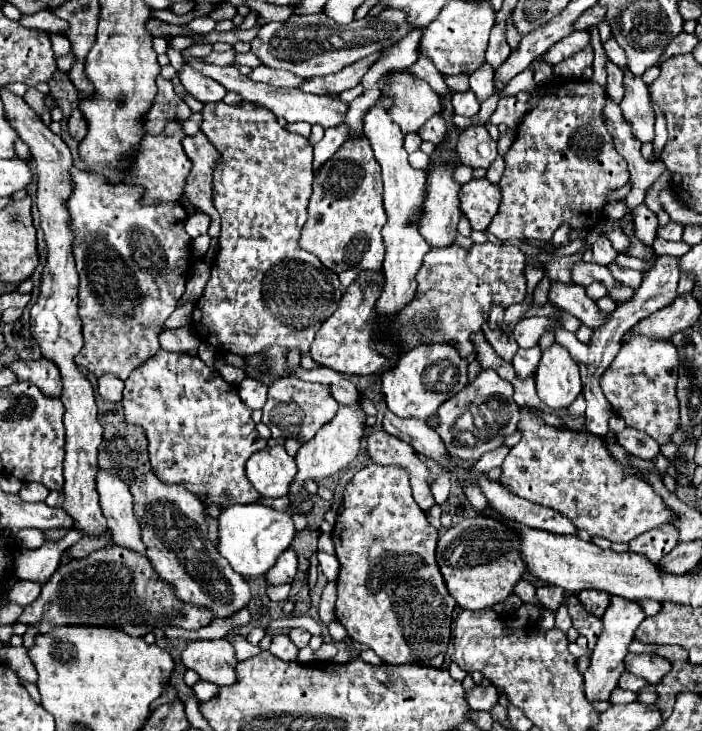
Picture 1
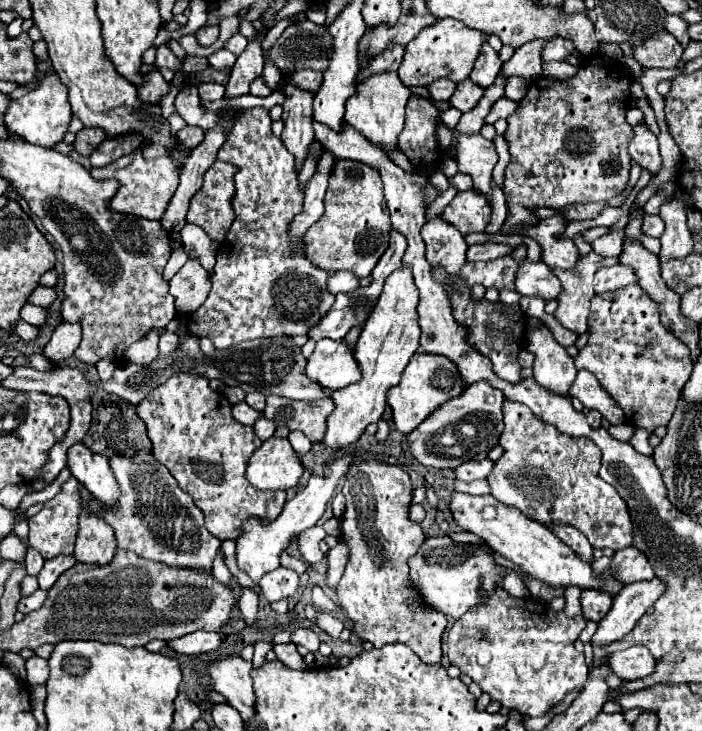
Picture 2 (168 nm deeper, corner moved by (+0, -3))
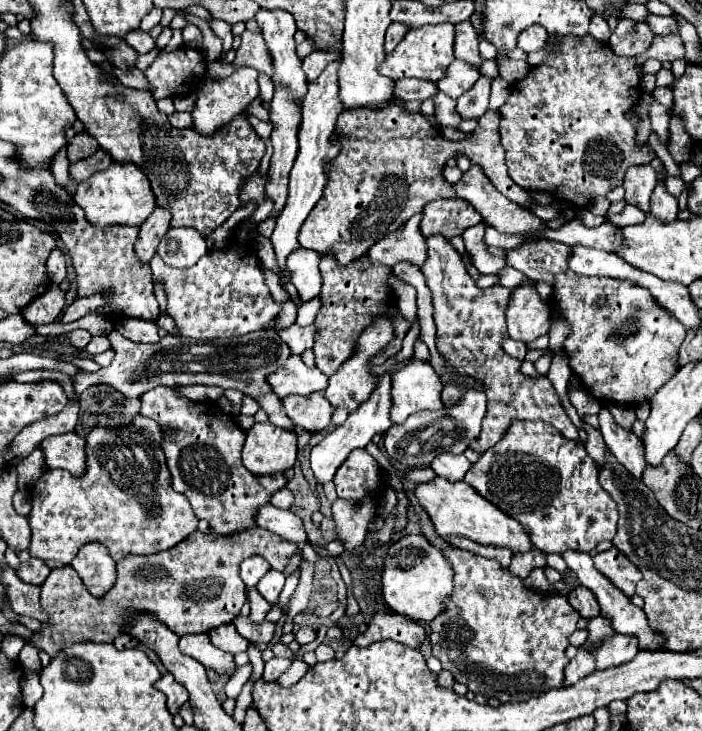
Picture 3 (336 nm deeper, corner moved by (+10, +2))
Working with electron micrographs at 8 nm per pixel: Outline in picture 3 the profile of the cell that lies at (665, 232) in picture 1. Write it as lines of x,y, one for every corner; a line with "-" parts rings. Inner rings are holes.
627,205
621,213
611,215
607,221
617,227
625,227
625,225
637,225
637,223
641,223
641,219
645,219
645,213
633,205

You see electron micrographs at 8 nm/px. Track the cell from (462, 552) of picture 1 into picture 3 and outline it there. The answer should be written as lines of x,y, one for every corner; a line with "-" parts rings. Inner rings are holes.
407,535
395,541
381,567
381,595
389,609
415,623
427,623
441,613
443,601
453,587
453,569
445,563
441,549
435,549
421,535

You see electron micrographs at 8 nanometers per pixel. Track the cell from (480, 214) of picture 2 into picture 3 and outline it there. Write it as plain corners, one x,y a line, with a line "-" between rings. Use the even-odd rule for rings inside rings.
443,199
433,201
423,207
423,219
419,223
421,235
443,235
445,239
451,239
455,235
461,235
467,227
473,227
481,221
481,215
469,203
463,199

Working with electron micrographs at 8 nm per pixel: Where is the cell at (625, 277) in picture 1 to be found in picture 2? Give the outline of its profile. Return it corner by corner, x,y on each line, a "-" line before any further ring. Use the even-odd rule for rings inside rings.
595,252
579,258
581,272
555,272
563,284
563,296
559,296
559,308
555,318
569,330
583,334
583,328
588,328
592,291
592,280
595,272
603,266
619,264
619,258
603,258

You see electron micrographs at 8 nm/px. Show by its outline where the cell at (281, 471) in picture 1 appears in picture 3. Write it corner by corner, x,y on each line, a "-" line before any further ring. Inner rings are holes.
255,423
247,431
243,447
243,465
253,475
271,475
273,471
287,471
297,459
297,433
267,423

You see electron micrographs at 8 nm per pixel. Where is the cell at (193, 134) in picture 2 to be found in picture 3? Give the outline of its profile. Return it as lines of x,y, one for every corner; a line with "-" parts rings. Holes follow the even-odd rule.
171,113
169,115
169,123
177,129
185,129
185,127
191,127
191,113

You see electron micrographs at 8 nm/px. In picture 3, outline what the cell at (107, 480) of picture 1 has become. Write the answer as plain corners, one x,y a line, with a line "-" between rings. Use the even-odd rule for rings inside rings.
71,433
53,435
41,441
41,451
49,469
67,469
73,475
85,471
85,439

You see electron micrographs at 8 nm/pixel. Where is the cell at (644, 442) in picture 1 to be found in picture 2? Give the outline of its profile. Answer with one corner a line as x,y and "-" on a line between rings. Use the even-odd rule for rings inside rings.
617,424
617,426
611,426
609,428
611,436
615,436
619,442
629,442
635,434
635,428
631,424

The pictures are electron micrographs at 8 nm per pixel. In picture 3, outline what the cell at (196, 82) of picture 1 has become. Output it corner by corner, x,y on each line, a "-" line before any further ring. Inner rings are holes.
137,29
137,31
131,31
129,35
125,35
125,41
137,51
137,53
147,53
147,51
151,51
153,49
153,39
151,39
151,35
149,33
145,33
145,31
141,31
141,29

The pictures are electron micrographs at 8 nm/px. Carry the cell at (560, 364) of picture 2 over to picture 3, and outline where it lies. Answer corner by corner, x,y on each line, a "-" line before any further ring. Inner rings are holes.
523,283
511,291
505,315
511,339
529,343
549,331
551,307
531,283

